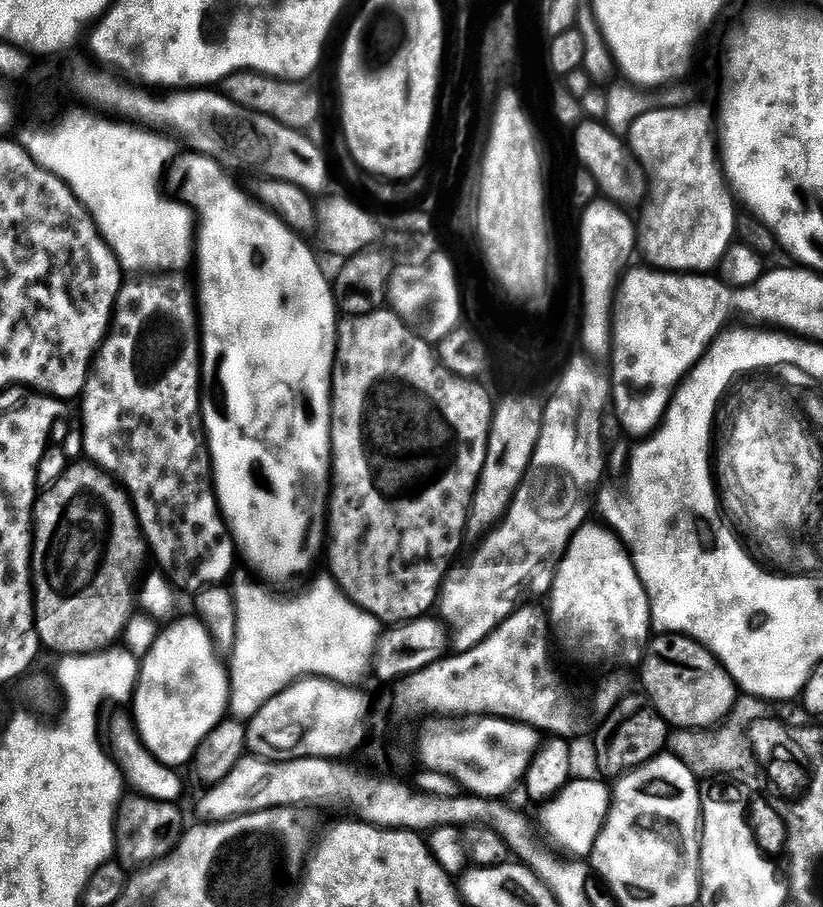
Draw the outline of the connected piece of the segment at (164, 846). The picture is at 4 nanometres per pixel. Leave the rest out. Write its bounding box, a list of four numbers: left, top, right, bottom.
[115,794,185,870]

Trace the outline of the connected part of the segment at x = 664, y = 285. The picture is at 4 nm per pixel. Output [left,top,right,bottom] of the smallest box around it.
[610,266,733,412]

